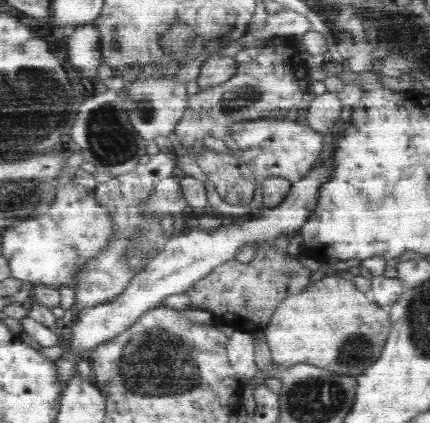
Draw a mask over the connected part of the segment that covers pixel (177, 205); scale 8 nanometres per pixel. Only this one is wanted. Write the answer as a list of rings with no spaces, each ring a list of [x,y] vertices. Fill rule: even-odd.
[[[174,173],[172,177],[158,180],[155,183],[155,189],[151,198],[145,203],[140,204],[144,217],[153,219],[153,217],[164,215],[177,215],[190,211],[185,198],[181,196],[181,181],[182,175]]]

